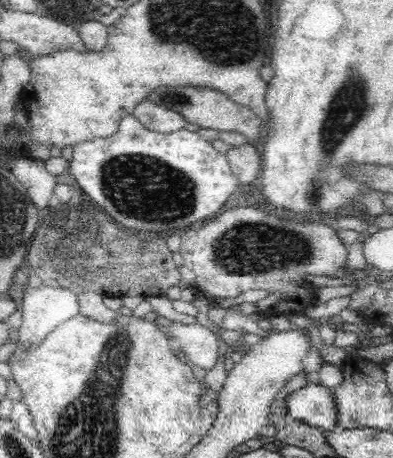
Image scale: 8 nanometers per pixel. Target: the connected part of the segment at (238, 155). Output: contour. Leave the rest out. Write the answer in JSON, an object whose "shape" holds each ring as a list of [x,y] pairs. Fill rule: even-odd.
{"shape":[[[250,143],[224,153],[239,184],[256,184],[262,168],[260,153],[259,146]]]}

